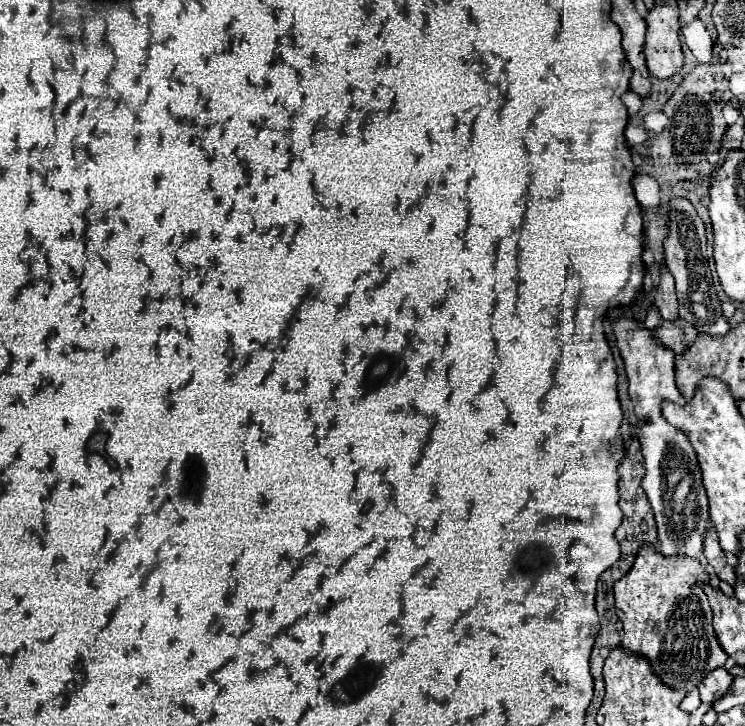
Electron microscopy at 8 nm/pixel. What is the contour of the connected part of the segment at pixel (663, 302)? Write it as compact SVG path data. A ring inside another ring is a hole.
M660 266L660 284L656 288L654 304L658 306L664 320L672 320L678 316L678 302L674 292L674 278L666 266Z

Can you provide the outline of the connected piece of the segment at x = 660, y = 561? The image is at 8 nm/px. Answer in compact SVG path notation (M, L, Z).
M652 544L640 546L630 572L614 584L616 614L624 624L624 650L648 658L660 680L682 692L696 688L708 672L724 666L728 658L712 628L704 584L708 584L708 574L700 560L668 558Z

